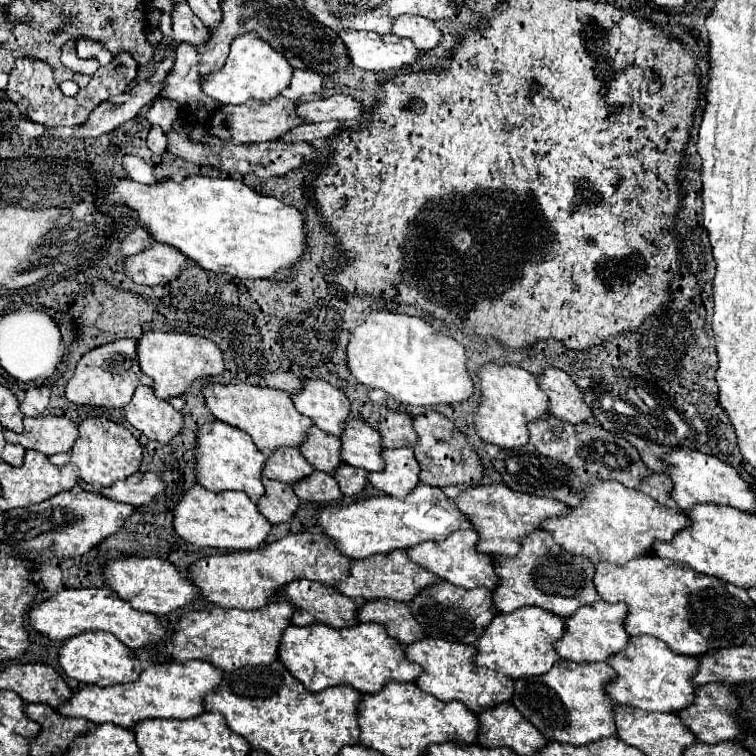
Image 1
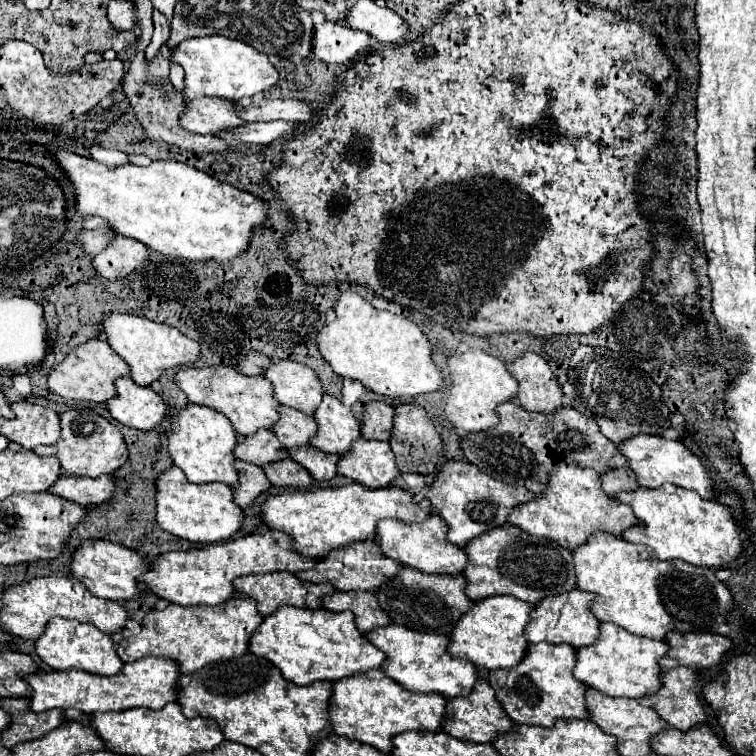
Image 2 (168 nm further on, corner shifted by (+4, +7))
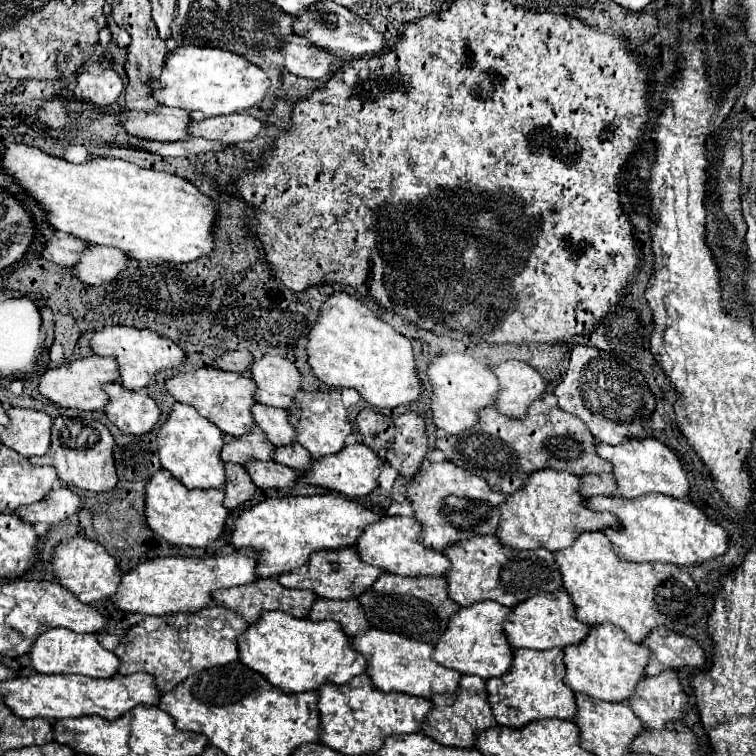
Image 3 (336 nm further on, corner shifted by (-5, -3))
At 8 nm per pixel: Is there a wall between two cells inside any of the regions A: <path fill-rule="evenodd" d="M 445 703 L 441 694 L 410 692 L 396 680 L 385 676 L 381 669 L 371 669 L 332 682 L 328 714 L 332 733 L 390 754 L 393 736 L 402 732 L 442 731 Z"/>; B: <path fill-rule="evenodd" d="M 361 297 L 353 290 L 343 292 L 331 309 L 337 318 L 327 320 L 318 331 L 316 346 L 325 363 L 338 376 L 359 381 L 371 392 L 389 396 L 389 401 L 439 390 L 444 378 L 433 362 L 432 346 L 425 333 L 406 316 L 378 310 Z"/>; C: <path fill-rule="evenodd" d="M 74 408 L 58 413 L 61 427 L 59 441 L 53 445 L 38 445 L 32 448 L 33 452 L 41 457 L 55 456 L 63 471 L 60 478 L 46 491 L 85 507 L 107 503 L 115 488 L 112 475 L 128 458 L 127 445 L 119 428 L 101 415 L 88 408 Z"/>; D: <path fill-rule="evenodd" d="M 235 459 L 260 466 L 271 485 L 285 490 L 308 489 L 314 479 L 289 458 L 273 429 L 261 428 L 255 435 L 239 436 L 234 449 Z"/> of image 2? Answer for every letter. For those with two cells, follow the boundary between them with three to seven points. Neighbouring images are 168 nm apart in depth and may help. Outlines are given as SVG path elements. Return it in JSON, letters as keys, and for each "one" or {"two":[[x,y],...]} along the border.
{"A":"one","B":"one","C":{"two":[[63,474],[89,477],[96,477],[101,474],[111,475]]},"D":{"two":[[288,458],[273,462],[259,465]]}}

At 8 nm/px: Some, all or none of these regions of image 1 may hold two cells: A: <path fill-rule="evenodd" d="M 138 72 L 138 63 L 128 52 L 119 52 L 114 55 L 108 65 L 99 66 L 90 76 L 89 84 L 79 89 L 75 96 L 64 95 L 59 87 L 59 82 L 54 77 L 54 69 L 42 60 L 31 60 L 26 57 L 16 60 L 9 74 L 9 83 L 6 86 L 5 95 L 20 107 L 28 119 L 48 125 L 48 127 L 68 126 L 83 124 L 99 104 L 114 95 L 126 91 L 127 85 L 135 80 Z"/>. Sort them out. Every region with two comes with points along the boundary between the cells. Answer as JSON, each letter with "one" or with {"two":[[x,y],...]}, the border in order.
{"A":"one"}

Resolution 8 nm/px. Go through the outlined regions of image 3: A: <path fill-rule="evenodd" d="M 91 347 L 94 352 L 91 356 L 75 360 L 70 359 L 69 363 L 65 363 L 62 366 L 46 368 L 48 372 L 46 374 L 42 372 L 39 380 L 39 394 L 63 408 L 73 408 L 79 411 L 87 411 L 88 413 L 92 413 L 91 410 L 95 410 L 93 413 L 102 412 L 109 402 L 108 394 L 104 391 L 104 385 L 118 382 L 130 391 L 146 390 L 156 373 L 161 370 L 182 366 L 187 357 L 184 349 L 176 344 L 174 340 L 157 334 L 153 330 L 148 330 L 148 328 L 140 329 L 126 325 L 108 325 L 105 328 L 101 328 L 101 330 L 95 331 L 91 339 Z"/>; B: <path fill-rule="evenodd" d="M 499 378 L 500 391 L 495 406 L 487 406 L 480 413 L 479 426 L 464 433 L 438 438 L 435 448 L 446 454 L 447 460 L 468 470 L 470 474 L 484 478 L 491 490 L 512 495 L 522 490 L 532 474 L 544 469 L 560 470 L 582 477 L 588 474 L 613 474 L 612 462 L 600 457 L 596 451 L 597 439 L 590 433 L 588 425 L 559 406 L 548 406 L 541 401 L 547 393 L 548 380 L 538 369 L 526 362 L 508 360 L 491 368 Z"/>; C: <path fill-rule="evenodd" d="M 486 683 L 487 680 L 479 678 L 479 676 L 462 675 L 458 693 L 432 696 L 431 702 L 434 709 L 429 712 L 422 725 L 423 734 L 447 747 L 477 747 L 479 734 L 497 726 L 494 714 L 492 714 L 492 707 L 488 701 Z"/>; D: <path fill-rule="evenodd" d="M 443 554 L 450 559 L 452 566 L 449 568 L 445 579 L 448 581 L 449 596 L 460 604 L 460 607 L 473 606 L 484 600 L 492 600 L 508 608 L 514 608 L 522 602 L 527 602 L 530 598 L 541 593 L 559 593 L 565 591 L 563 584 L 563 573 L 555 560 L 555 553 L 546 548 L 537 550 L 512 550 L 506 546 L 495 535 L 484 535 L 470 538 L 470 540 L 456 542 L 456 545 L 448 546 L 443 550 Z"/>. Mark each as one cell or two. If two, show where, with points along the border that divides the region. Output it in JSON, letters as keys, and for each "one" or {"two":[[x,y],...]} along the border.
{"A":{"two":[[94,353],[110,355],[116,360],[119,369],[118,381]]},"B":{"two":[[540,401],[536,400],[521,418],[501,413],[494,407]]},"C":"one","D":"one"}

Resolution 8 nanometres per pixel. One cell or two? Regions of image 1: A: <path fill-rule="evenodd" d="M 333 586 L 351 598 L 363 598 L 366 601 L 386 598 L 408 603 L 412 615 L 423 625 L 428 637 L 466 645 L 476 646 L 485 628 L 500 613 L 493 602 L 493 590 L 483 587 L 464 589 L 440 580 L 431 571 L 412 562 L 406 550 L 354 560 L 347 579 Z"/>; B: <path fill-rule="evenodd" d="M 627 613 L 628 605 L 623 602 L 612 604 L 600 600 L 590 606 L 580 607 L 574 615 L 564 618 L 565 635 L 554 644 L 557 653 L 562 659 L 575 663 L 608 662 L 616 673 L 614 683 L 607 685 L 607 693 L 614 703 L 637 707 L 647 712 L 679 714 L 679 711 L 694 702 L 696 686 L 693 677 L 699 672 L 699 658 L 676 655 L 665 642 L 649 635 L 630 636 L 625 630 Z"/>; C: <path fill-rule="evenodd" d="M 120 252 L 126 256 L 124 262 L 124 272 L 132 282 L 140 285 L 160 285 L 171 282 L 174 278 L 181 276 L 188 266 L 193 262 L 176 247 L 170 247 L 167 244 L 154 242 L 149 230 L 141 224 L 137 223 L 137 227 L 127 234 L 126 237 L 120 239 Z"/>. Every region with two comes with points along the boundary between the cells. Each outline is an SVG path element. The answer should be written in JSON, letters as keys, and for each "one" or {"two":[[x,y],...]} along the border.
{"A":{"two":[[439,579],[422,589],[407,602]]},"B":{"two":[[631,636],[627,646],[617,652],[609,662]]},"C":{"two":[[154,242],[141,251],[126,256]]}}

